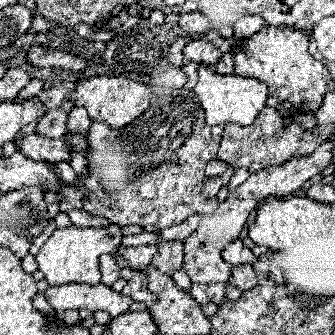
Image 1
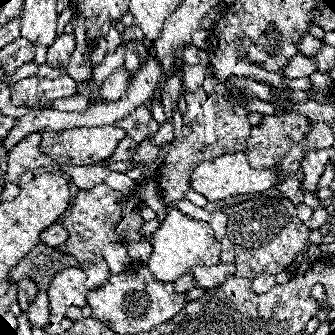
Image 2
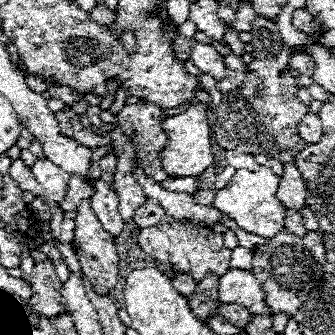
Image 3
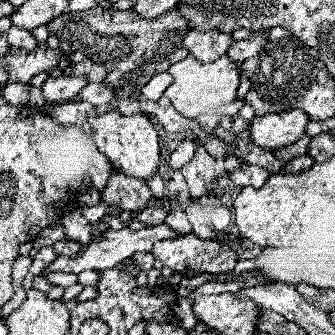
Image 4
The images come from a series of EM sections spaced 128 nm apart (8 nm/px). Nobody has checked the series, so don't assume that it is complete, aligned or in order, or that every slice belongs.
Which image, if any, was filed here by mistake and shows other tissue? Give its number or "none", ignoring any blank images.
none

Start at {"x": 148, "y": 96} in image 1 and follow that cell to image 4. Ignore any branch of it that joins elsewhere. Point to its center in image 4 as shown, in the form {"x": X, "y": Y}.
{"x": 133, "y": 144}

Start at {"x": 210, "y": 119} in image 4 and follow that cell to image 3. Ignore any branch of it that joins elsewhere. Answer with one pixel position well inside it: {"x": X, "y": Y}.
{"x": 182, "y": 206}

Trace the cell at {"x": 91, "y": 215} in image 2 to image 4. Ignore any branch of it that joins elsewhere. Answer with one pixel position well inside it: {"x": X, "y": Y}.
{"x": 203, "y": 173}

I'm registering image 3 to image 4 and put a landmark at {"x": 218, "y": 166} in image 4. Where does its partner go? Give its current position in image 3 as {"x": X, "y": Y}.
{"x": 184, "y": 244}

